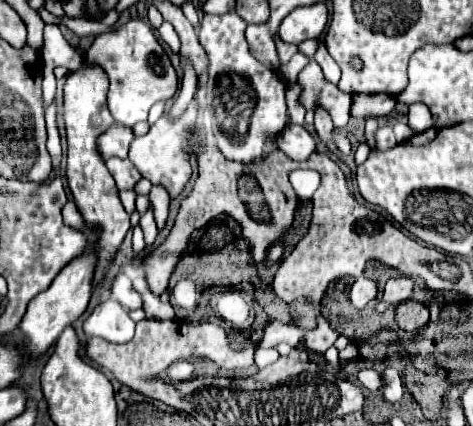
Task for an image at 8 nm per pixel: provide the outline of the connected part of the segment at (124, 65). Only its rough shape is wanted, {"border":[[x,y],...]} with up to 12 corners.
{"border":[[139,18],[97,35],[86,61],[109,77],[109,111],[129,127],[179,89]]}

